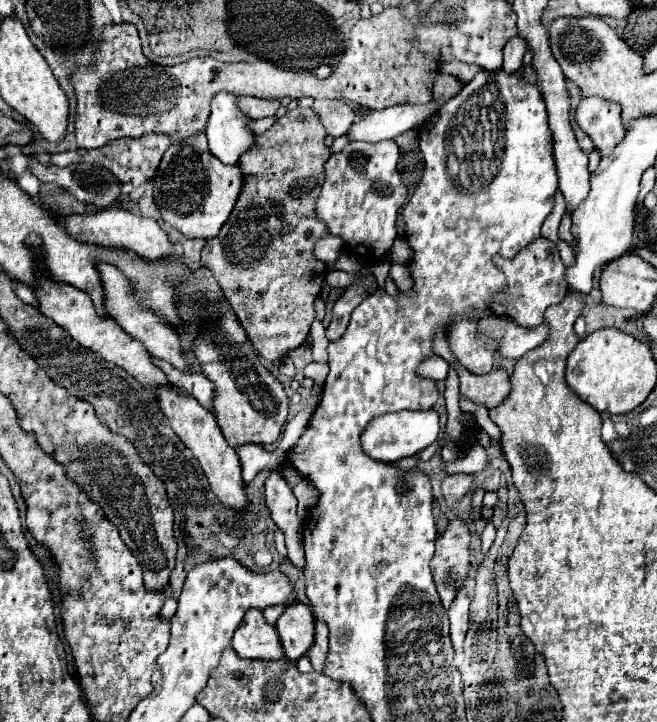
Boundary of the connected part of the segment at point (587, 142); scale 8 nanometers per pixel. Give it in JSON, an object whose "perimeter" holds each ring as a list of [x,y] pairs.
{"perimeter":[[[574,108],[574,114],[570,116],[570,124],[572,124],[572,128],[574,128],[574,134],[576,134],[576,140],[578,140],[578,144],[580,144],[580,148],[584,150],[584,152],[590,152],[592,148],[594,148],[594,144],[592,144],[592,140],[588,138],[588,136],[584,136],[584,132],[578,128],[578,124],[576,124],[576,108]]]}

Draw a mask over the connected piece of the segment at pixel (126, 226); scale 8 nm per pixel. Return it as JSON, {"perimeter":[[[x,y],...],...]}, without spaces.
{"perimeter":[[[110,206],[106,210],[100,210],[96,214],[84,214],[84,216],[68,216],[66,218],[66,230],[80,242],[92,242],[108,248],[126,248],[142,258],[162,258],[172,254],[172,244],[166,238],[166,232],[158,226],[156,220],[136,216],[128,210]]]}

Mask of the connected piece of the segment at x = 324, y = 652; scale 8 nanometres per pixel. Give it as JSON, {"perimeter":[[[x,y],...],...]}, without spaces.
{"perimeter":[[[316,622],[316,644],[306,654],[316,672],[322,672],[328,656],[328,626],[324,622]]]}

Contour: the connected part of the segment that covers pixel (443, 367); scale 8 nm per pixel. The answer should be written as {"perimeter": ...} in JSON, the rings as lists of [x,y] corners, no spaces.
{"perimeter":[[[428,358],[418,366],[418,374],[424,378],[432,378],[432,380],[446,380],[450,372],[450,364],[446,360],[440,358]]]}

